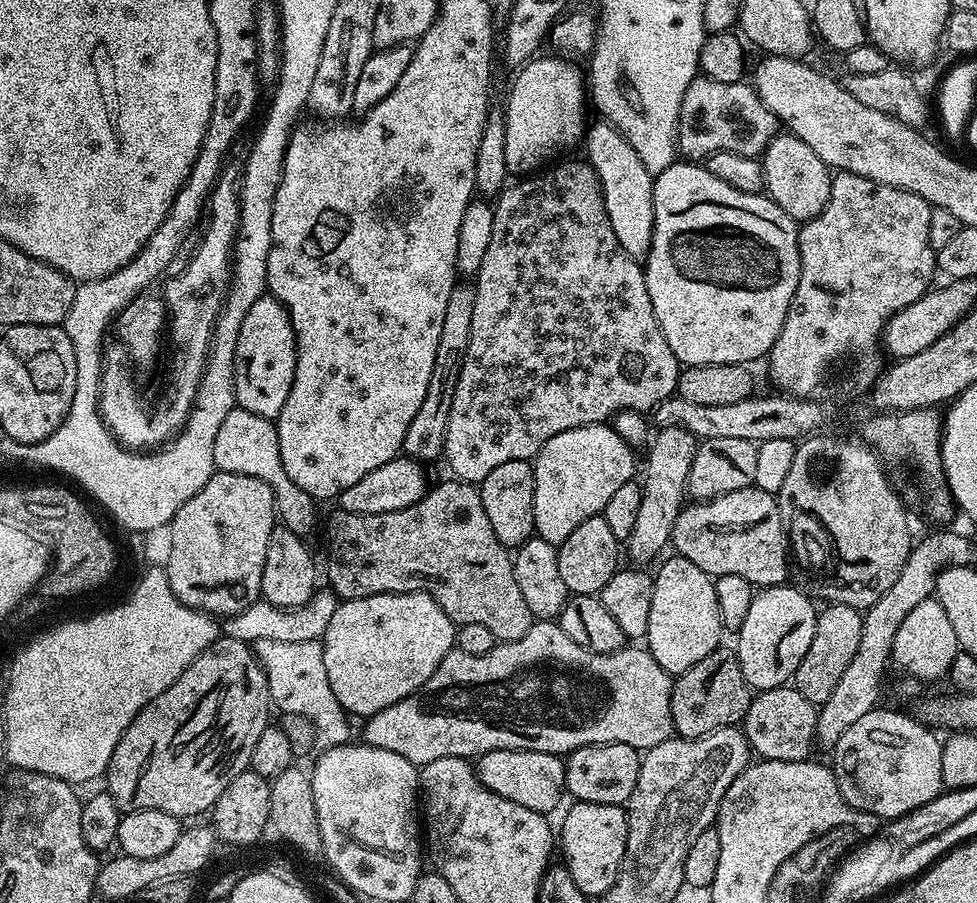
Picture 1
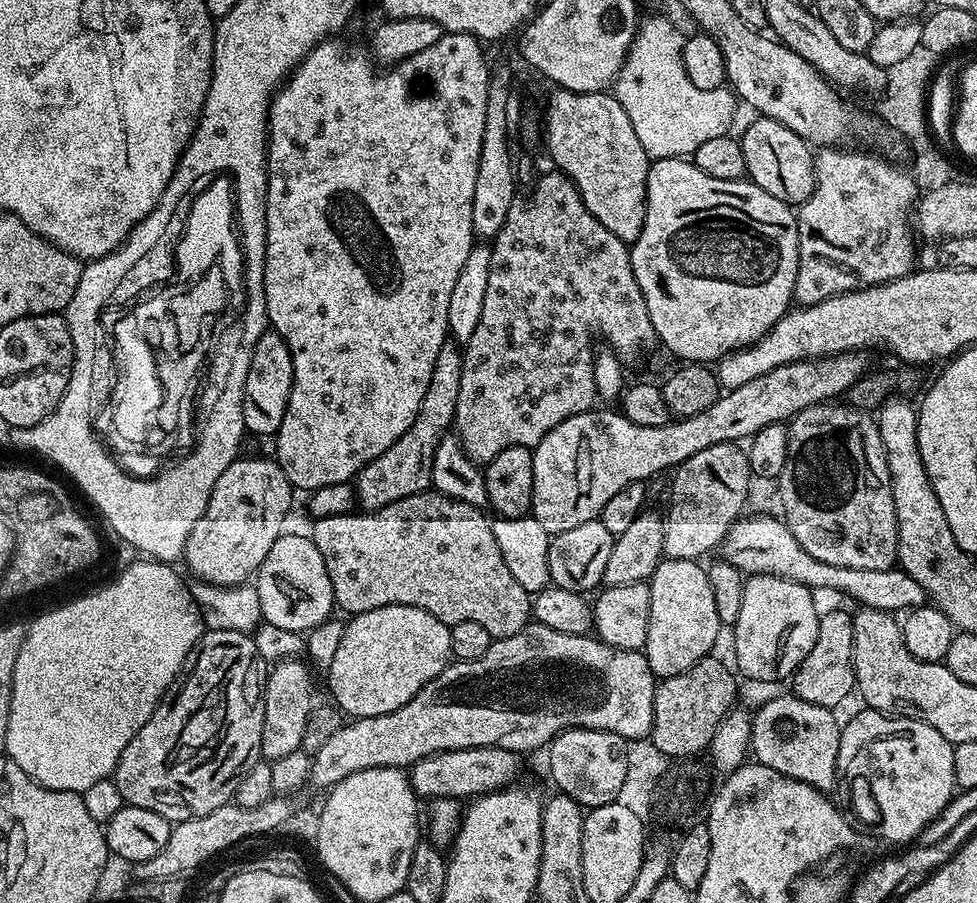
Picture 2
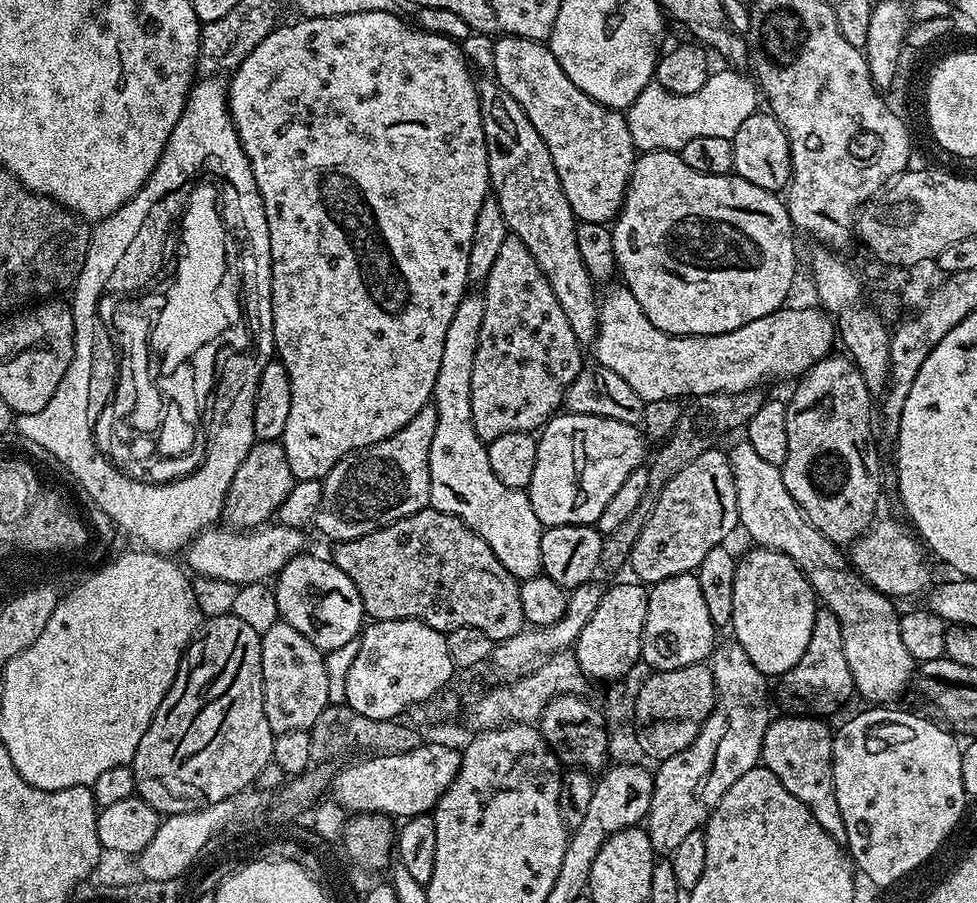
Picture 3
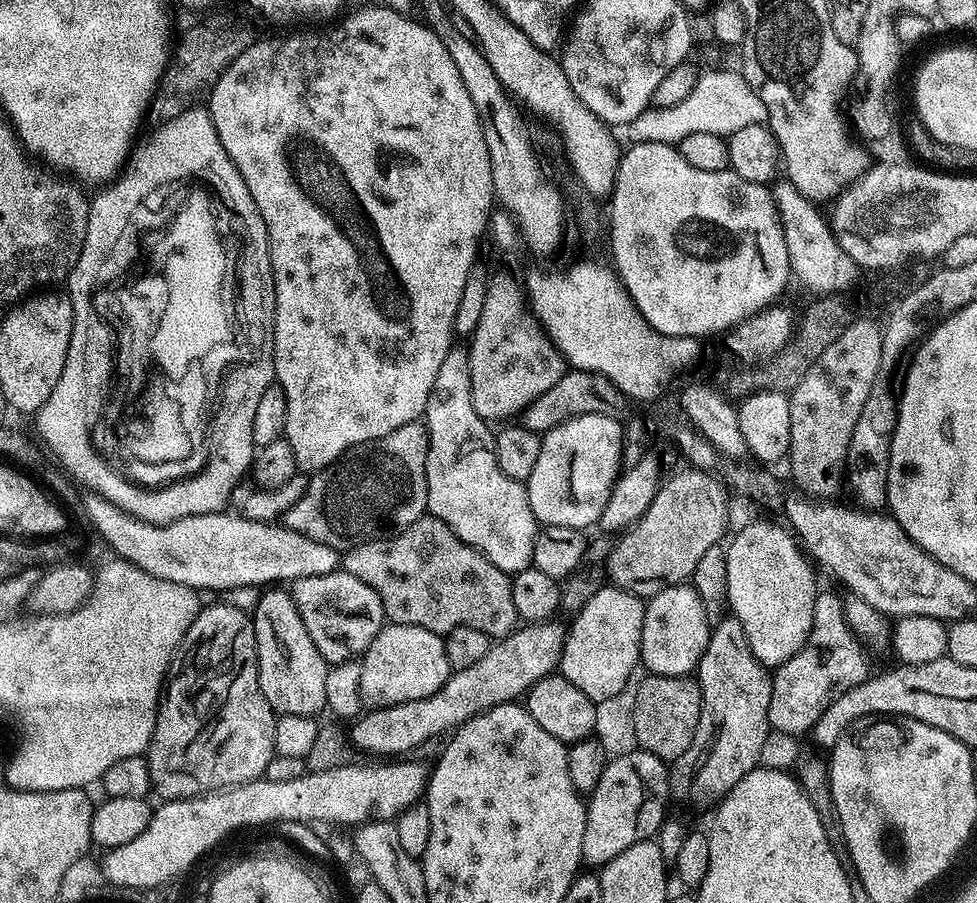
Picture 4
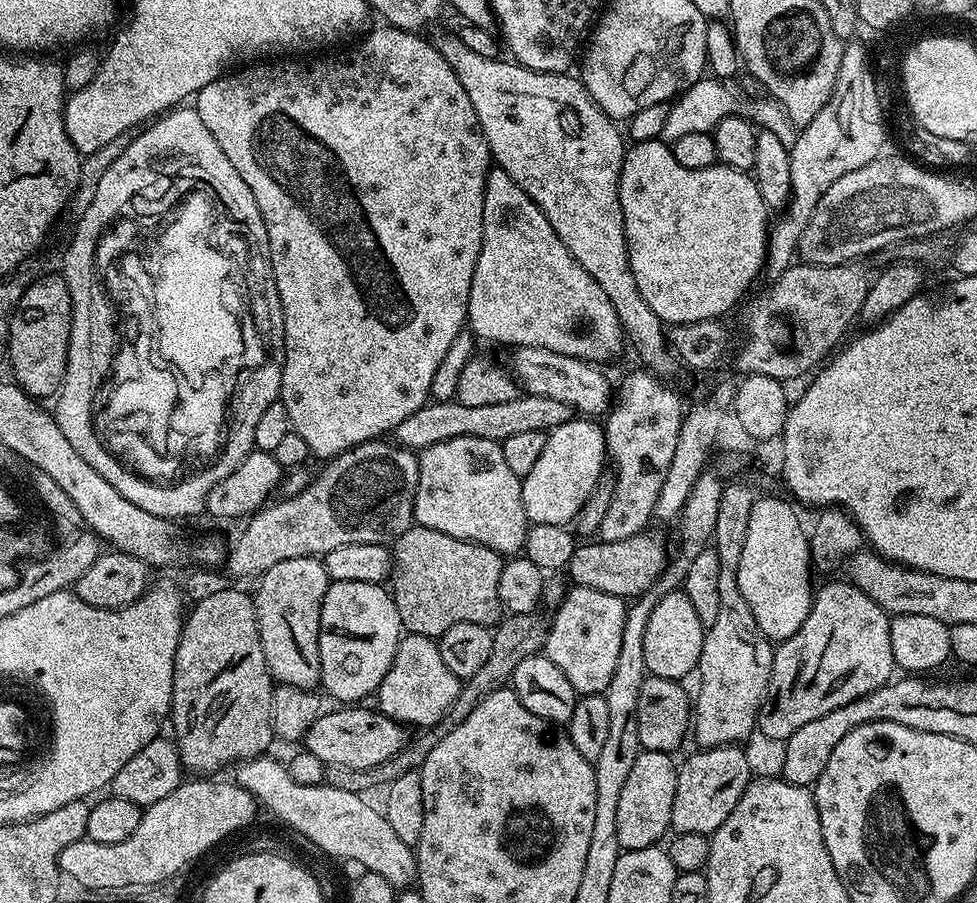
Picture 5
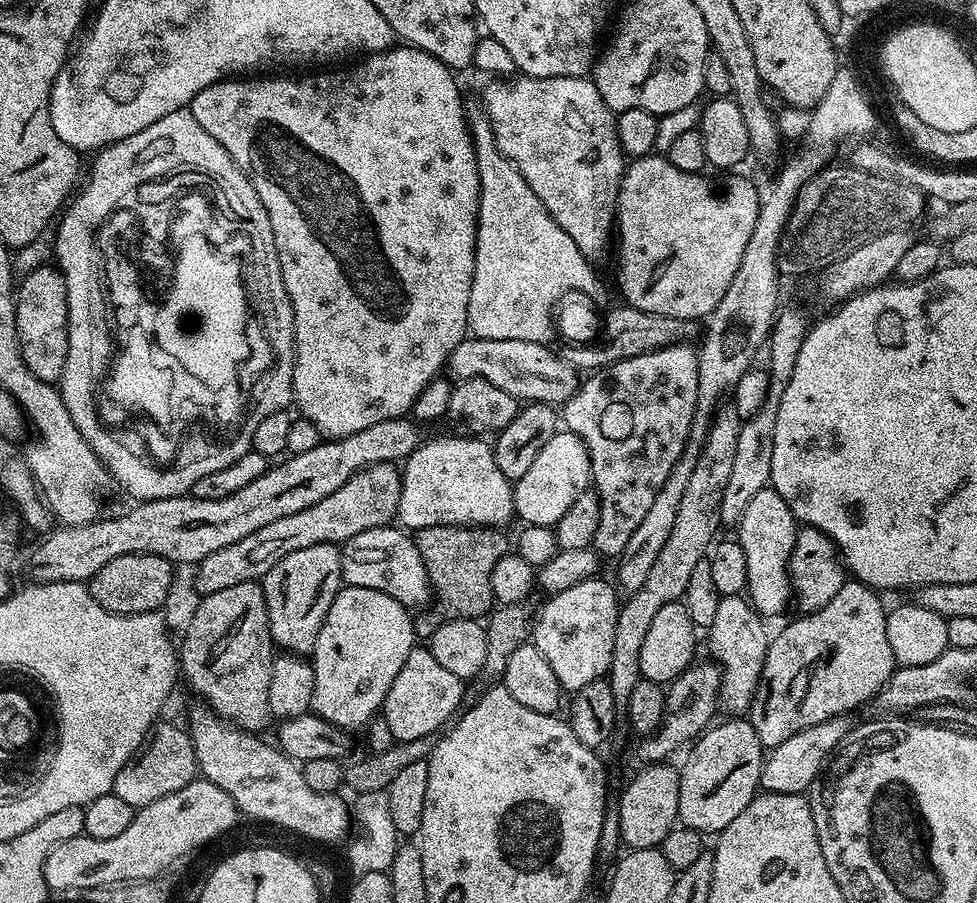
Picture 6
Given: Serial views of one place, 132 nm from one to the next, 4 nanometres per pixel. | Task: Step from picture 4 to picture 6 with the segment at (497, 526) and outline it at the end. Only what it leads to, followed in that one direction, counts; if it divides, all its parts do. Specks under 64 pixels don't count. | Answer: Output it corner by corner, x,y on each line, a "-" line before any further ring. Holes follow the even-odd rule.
456,434
460,436
440,436
437,440
425,439
422,444
422,450
417,450
409,454
408,459
403,461
402,475
400,478
400,501
398,502
398,510
396,516
399,523
405,529
415,530
417,528
429,528
430,526
454,526
459,524
461,526
504,526
508,519
513,519
516,510
516,498
514,495
513,481
506,478
506,474
502,474
502,470
498,470
498,462
492,453
493,445
488,444
487,439
473,438
468,434

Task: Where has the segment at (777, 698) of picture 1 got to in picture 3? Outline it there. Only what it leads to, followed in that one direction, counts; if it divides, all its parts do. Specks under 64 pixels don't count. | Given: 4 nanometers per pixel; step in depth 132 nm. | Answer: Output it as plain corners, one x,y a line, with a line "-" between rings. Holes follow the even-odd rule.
780,714
777,720
775,717
769,723
762,738
760,758
763,767
769,768
778,778
778,782
782,782
782,786
786,786
786,790
790,790
790,794
794,794
794,798
798,798
798,802
802,802
806,810
814,814
814,822
818,822
818,826
822,826
822,830
826,830
826,834
830,834
834,842
844,846
848,843
846,822
842,822
842,810
838,810
832,777
834,732
824,724
827,723
823,719
814,716

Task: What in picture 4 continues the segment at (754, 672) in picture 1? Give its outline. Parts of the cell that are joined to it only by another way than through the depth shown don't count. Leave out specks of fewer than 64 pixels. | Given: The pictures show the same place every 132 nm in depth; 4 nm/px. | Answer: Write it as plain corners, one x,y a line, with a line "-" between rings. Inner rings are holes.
756,520
738,529
736,537
726,544
726,582
731,615
742,622
754,658
769,670
779,668
802,650
812,629
814,602
818,595
809,557
795,535
780,524

